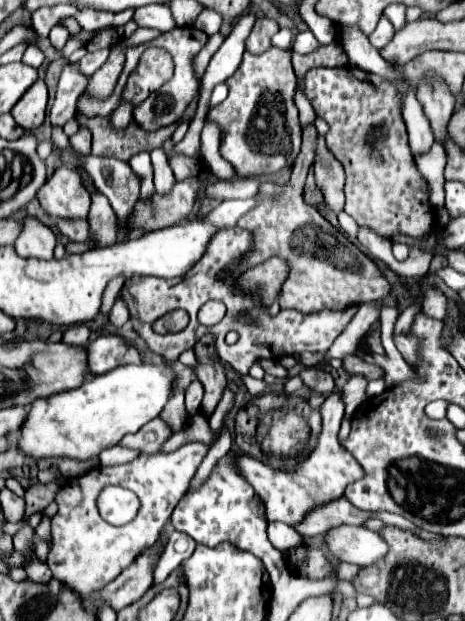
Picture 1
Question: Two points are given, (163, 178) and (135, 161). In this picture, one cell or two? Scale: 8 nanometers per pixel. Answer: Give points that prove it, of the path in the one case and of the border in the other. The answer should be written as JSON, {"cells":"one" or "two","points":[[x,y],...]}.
{"cells":"two","points":[[150,153],[153,168],[153,183],[156,188],[156,191]]}

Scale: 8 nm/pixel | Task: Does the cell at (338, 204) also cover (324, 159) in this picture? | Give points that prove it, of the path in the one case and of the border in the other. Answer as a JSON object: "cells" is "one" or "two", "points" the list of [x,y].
{"cells":"one","points":[[330,182]]}

